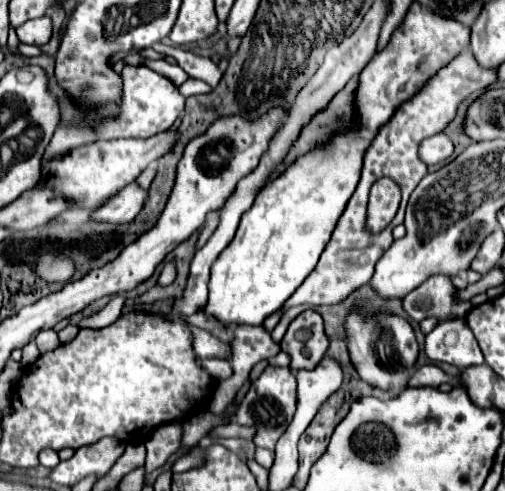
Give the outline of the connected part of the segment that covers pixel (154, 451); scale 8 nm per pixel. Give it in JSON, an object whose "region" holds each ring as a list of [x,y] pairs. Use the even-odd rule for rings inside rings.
{"region":[[[168,423],[156,429],[148,439],[146,439],[146,463],[144,471],[150,473],[158,467],[162,467],[172,453],[178,451],[182,441],[182,423]]]}

